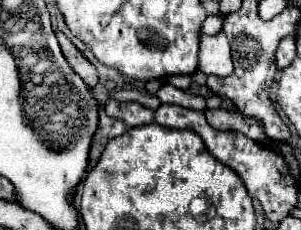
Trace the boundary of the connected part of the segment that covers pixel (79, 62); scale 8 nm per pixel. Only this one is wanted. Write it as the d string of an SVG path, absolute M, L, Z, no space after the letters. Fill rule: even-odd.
M57 32L57 40L59 40L61 50L63 50L67 62L71 64L71 68L87 82L89 88L93 88L93 86L99 82L99 72L97 72L97 68L75 48L75 44L73 44L63 32Z

